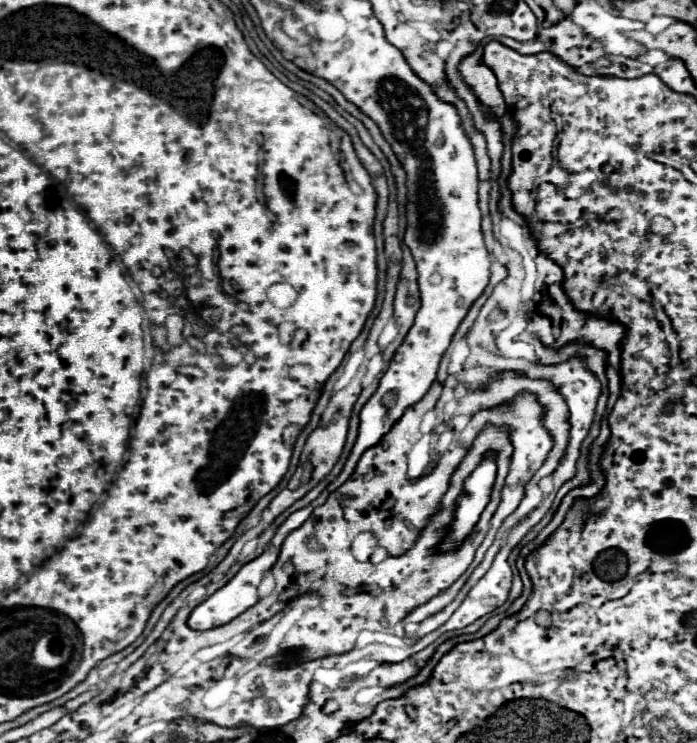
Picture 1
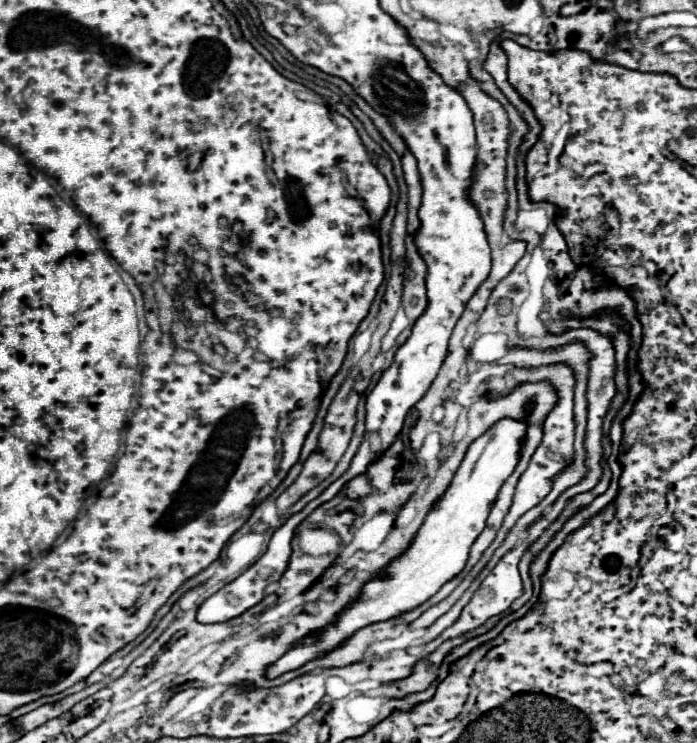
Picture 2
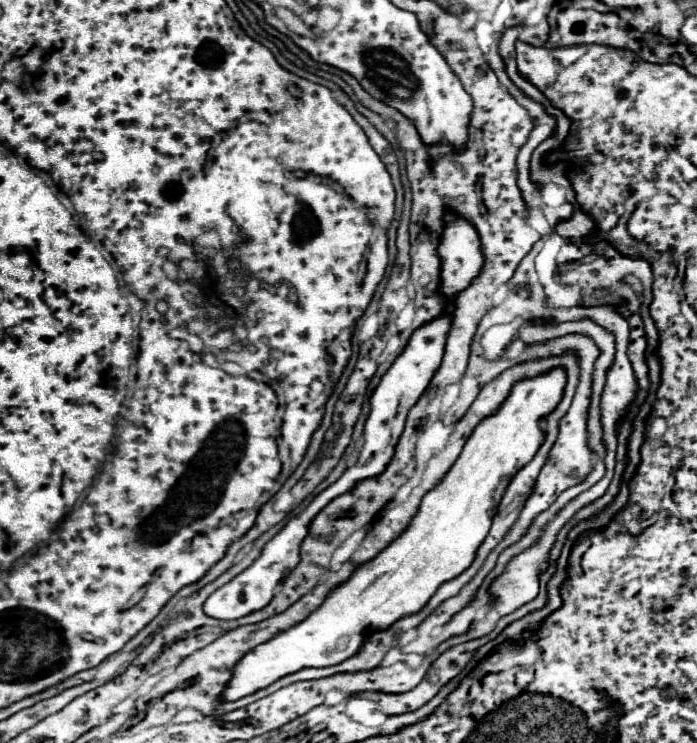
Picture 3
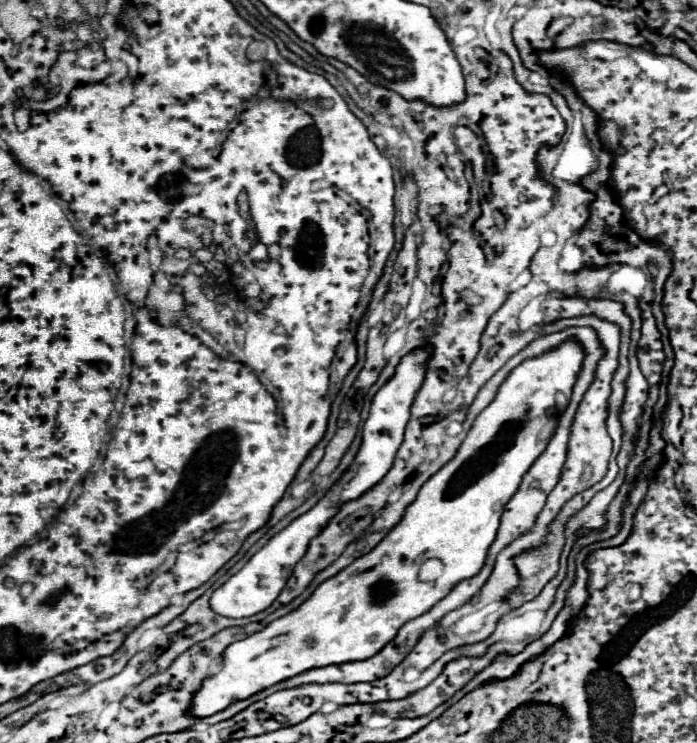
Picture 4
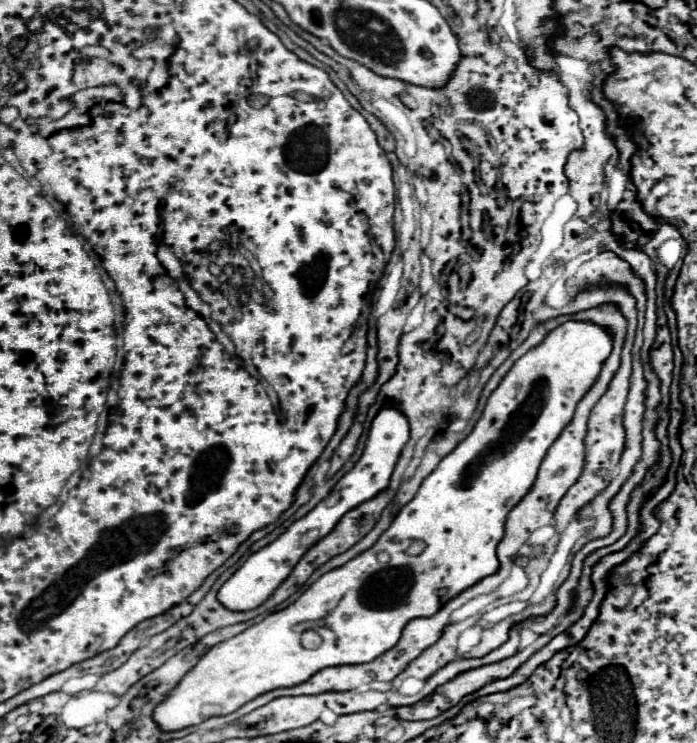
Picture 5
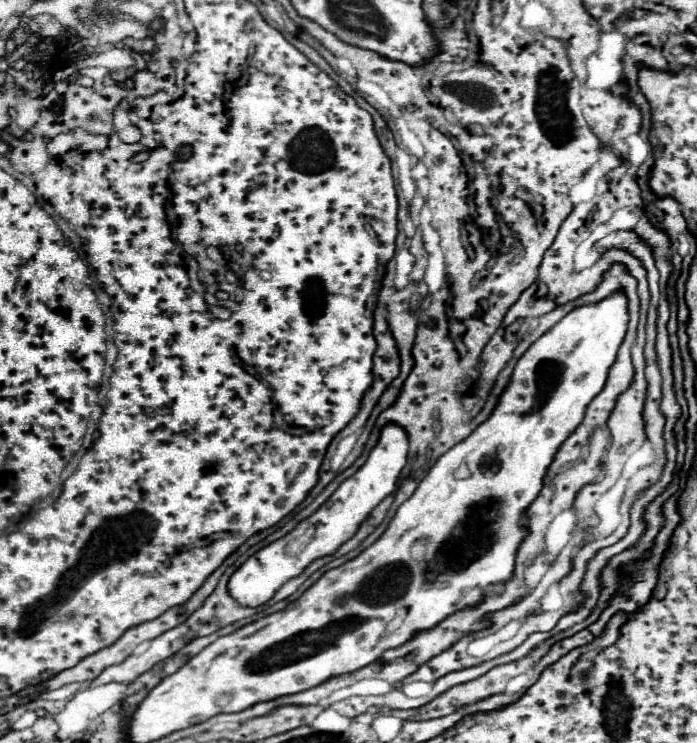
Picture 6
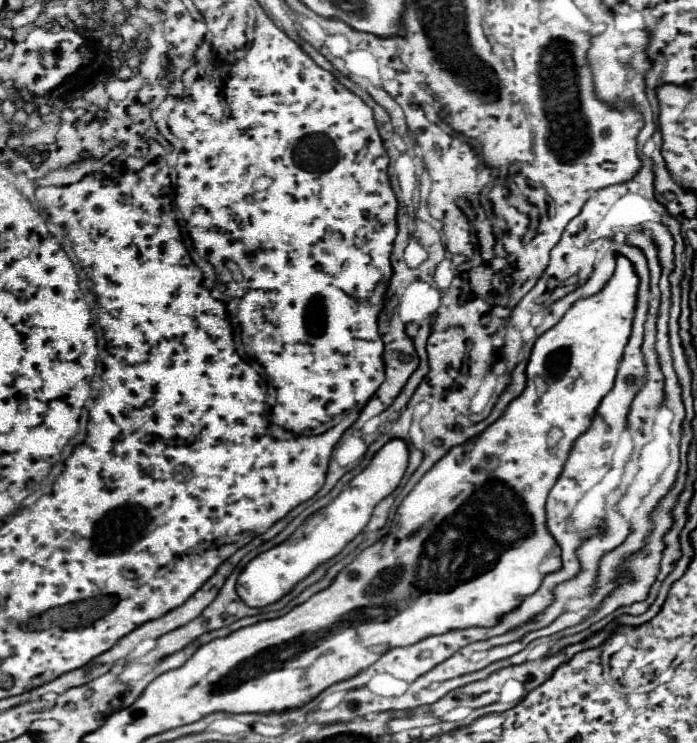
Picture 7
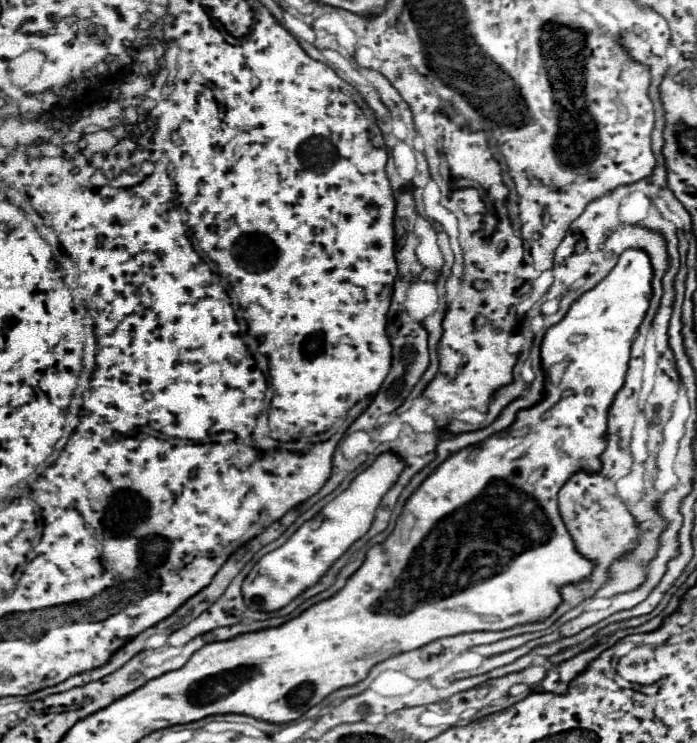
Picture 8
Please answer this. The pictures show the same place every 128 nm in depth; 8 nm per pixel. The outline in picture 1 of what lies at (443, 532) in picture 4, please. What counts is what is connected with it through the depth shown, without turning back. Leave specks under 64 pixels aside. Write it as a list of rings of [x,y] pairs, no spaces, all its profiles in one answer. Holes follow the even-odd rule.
[[[488,456],[464,482],[464,496],[458,498],[458,510],[456,518],[452,522],[452,530],[442,542],[442,550],[452,550],[458,548],[468,532],[474,528],[476,520],[480,518],[480,512],[488,504],[490,490],[496,478],[496,462]]]

